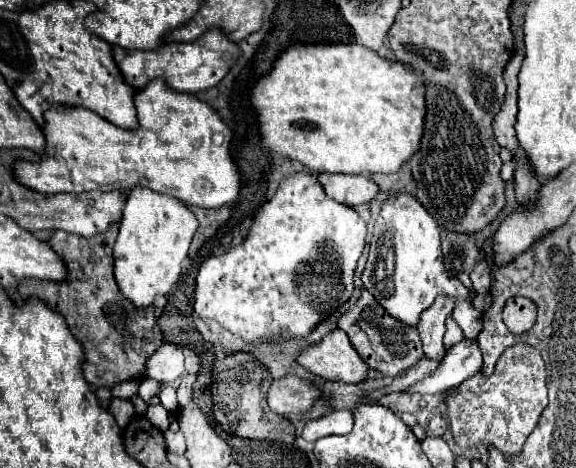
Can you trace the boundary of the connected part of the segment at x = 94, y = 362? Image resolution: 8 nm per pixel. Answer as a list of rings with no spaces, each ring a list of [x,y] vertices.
[[[109,224],[105,232],[97,232],[93,238],[83,238],[65,230],[51,230],[47,244],[63,260],[69,272],[61,282],[23,278],[17,284],[21,298],[39,296],[45,304],[65,316],[69,330],[83,342],[85,364],[83,374],[95,388],[113,388],[125,380],[143,380],[145,362],[163,344],[163,334],[157,332],[157,320],[153,306],[145,310],[135,308],[117,286],[113,274],[113,244],[117,238],[117,224]]]

